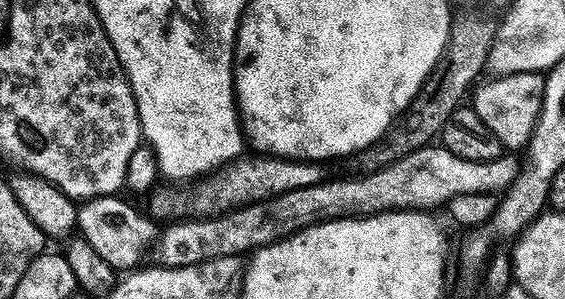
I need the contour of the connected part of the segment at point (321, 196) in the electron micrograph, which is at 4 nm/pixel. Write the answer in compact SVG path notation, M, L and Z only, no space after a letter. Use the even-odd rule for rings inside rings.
M430 145L420 151L409 153L403 160L389 165L372 175L352 177L353 179L332 178L325 184L316 187L301 188L295 192L285 192L281 196L270 198L266 202L249 204L227 214L214 217L191 217L186 221L175 221L172 227L162 228L157 239L159 247L158 266L169 269L185 269L193 265L201 265L209 261L217 261L221 257L247 257L263 247L271 247L291 235L301 233L321 223L332 223L338 219L367 219L371 215L387 215L391 211L413 211L416 213L434 212L434 207L446 208L454 198L467 194L502 196L517 181L521 170L521 159L518 154L504 153L497 161L465 161L453 153L449 153L441 145Z

